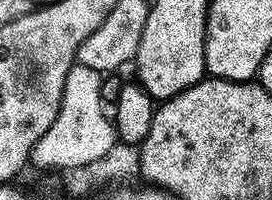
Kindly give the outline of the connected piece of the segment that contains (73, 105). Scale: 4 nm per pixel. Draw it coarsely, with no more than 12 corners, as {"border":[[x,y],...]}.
{"border":[[75,62],[30,163],[85,165],[116,142],[97,72]]}

